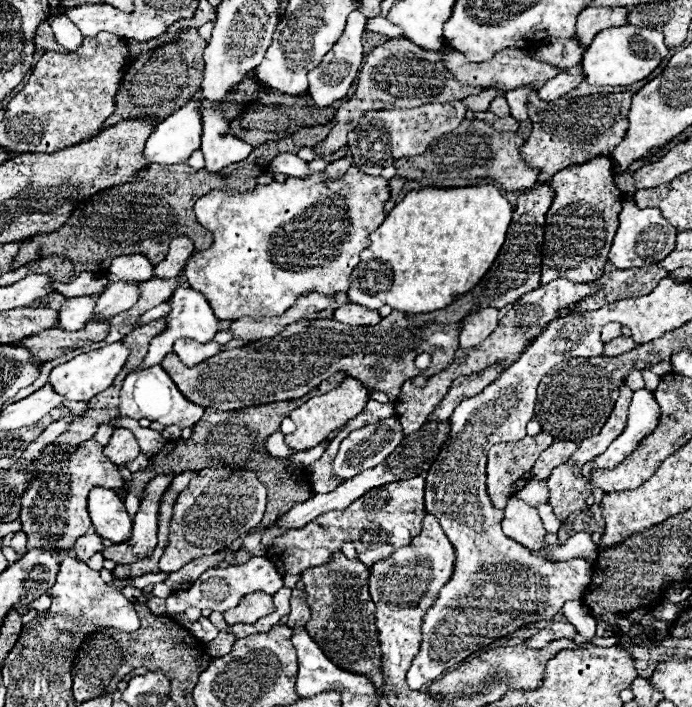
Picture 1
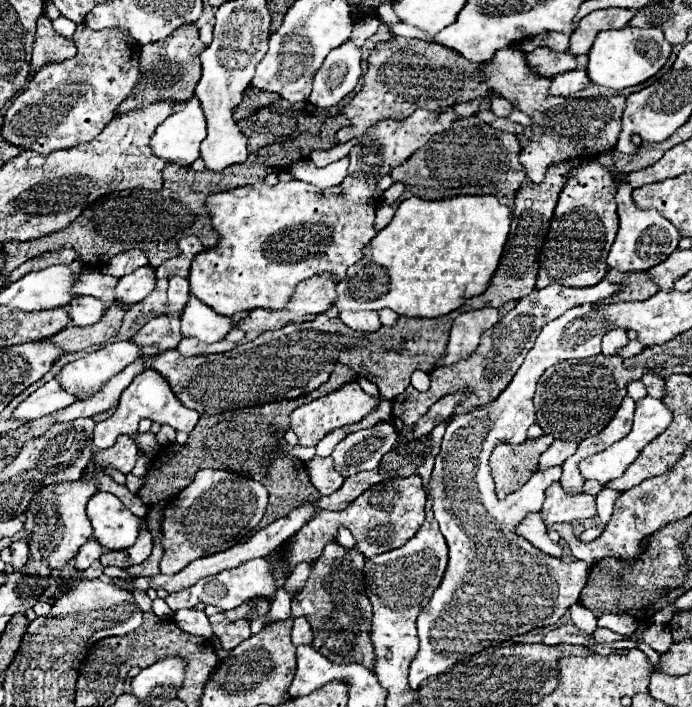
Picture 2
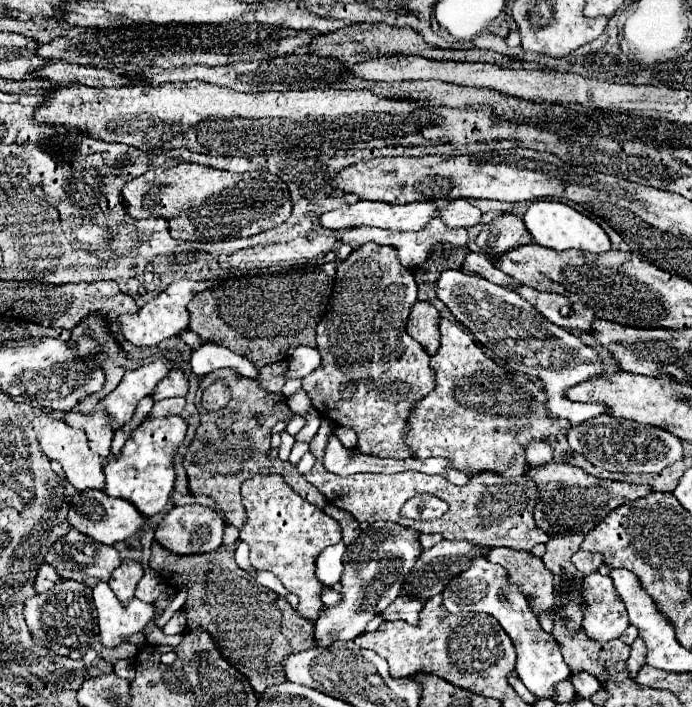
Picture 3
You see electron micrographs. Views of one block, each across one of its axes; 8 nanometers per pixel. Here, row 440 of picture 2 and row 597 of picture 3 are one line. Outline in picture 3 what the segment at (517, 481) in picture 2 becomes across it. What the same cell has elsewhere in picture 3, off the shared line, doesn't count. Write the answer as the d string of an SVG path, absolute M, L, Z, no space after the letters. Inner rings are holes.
M490 548L486 556L492 564L506 570L508 582L516 584L528 600L530 610L540 618L554 604L554 582L540 558L528 552L510 552L508 548Z

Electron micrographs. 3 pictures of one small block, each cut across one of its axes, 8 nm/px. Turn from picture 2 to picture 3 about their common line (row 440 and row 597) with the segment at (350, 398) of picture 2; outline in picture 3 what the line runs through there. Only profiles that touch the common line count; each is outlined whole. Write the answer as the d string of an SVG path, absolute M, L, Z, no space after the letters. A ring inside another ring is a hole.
M254 476L242 484L242 504L246 508L246 524L240 528L240 540L250 546L250 564L256 570L268 570L300 598L298 614L314 622L322 612L320 590L314 570L316 556L330 544L342 540L336 520L330 520L320 508L302 500L292 488L286 488L282 476Z

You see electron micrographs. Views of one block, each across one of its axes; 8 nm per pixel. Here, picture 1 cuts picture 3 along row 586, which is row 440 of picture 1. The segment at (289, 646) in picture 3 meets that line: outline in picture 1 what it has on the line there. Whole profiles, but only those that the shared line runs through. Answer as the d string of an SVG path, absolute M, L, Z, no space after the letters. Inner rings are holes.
M336 372L332 374L328 380L324 380L320 386L316 386L312 392L304 394L298 400L286 400L286 402L272 402L272 404L264 404L264 406L252 406L252 408L238 408L238 410L228 410L228 412L220 412L220 410L206 410L202 420L198 424L194 424L194 432L188 440L168 440L166 446L154 454L150 458L150 466L134 472L132 474L132 486L126 488L128 492L136 494L138 498L144 496L146 484L150 480L154 480L154 476L162 476L166 472L170 472L172 476L178 476L182 472L200 472L202 468L212 468L212 466L228 466L228 468L236 468L236 470L252 470L258 480L268 488L268 508L266 514L262 518L262 522L254 528L256 532L262 528L268 528L270 524L274 524L284 512L288 512L296 502L304 502L310 496L314 496L312 486L308 482L308 478L304 478L304 470L294 466L288 460L280 460L274 458L266 452L264 448L264 438L272 436L274 432L280 430L280 424L284 418L290 416L290 412L298 406L302 406L306 400L326 394L330 390L334 390L348 374L346 372Z

